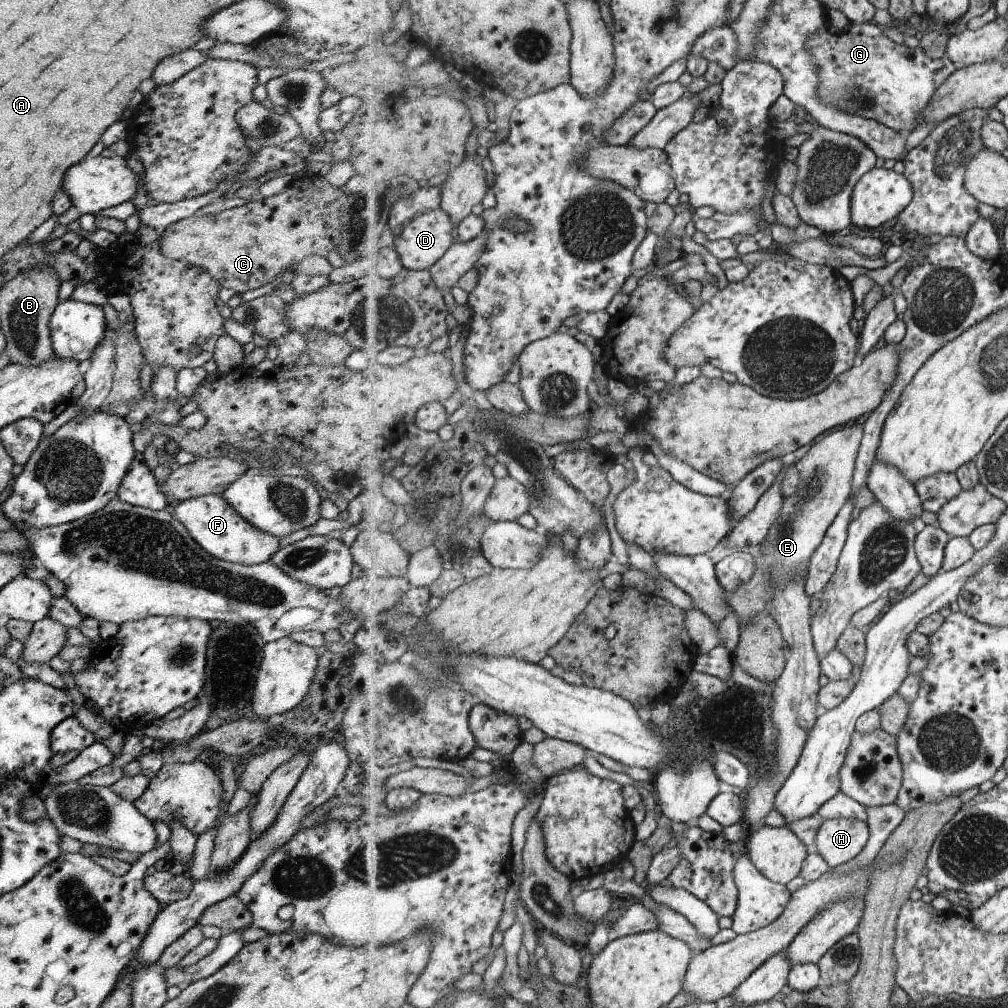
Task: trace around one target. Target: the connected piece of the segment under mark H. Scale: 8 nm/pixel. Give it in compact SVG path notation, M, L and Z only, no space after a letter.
M859 818L827 820L817 832L815 852L835 868L863 852L869 842L869 832L869 824Z

